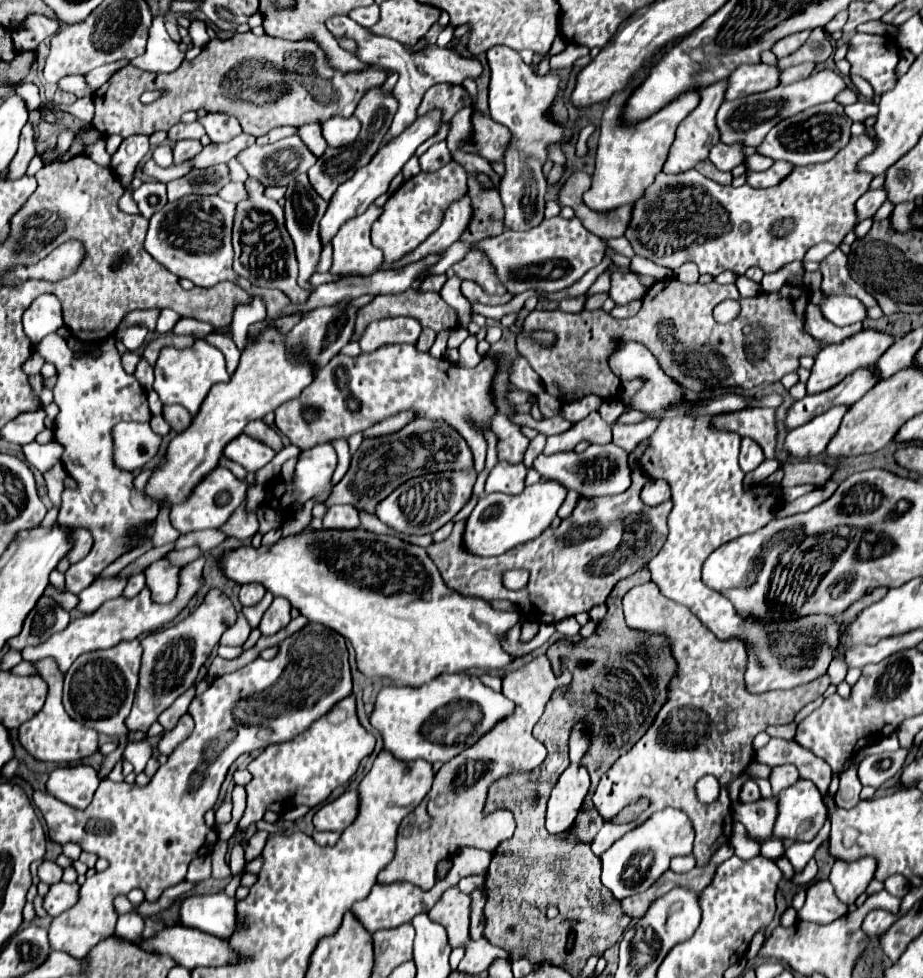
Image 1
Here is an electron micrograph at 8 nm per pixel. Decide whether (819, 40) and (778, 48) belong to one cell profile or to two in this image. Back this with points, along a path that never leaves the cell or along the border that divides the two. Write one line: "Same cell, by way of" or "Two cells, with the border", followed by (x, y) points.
Two cells, with the border (778, 59), (785, 58), (786, 56), (789, 56), (790, 54), (796, 52), (796, 50), (799, 50), (808, 41), (811, 31)

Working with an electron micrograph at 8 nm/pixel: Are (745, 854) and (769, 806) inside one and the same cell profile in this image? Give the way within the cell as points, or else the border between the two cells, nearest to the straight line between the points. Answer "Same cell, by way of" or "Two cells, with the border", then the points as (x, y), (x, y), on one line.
Two cells, with the border (733, 821), (741, 822), (744, 825), (744, 828), (746, 828), (747, 833), (752, 838), (761, 841)

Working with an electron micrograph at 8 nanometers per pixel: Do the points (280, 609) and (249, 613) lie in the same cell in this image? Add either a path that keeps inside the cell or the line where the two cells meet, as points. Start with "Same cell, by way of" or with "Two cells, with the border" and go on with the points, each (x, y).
Two cells, with the border (258, 628), (262, 616), (264, 615), (264, 612), (266, 612), (266, 610), (270, 607), (270, 604), (272, 604), (275, 597)

